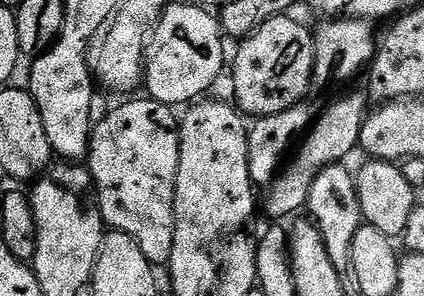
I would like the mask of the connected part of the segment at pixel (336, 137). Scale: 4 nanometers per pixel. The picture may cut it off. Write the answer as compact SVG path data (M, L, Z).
M347 91L345 94L342 94L347 94L347 96L339 95L337 98L334 98L339 98L339 100L332 101L327 108L324 108L324 111L319 115L318 119L315 120L304 139L297 145L292 159L279 171L278 175L275 176L274 183L269 185L267 192L270 193L266 196L266 212L271 216L269 218L271 221L282 222L285 221L285 216L290 216L293 212L300 210L303 211L303 209L306 208L308 194L314 185L314 179L316 179L317 176L321 176L323 170L326 168L341 165L343 163L342 159L344 159L345 156L352 155L354 150L356 152L361 142L361 128L364 126L368 115L368 107L366 108L366 104L368 105L368 96L365 91L349 92L350 91Z

